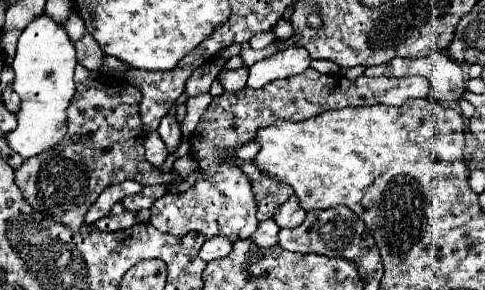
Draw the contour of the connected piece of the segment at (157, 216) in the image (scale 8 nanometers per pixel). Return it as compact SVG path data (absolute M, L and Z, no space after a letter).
M306 68L306 72L286 78L274 80L260 90L244 88L240 92L222 92L212 98L210 106L202 114L196 130L190 136L190 152L202 168L202 176L192 184L186 192L164 194L158 198L150 212L150 224L160 232L172 236L186 236L188 232L202 232L206 238L224 236L230 242L250 238L258 226L256 212L258 204L254 200L252 184L248 176L236 166L230 164L234 160L236 148L254 140L258 128L266 128L276 120L308 120L320 116L328 110L340 110L346 106L372 106L372 104L388 104L402 106L410 98L428 98L430 84L422 76L406 76L406 78L366 78L360 76L356 82L350 82L342 74L320 74L314 68Z

